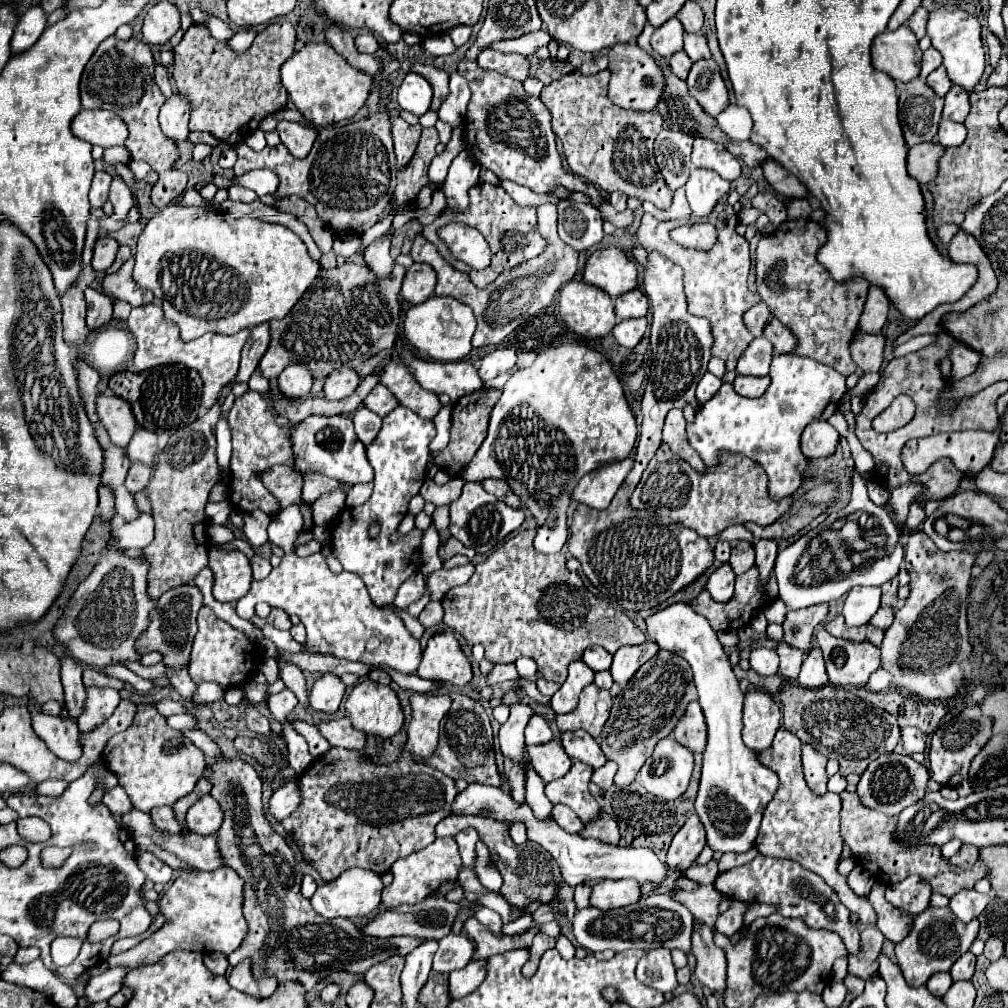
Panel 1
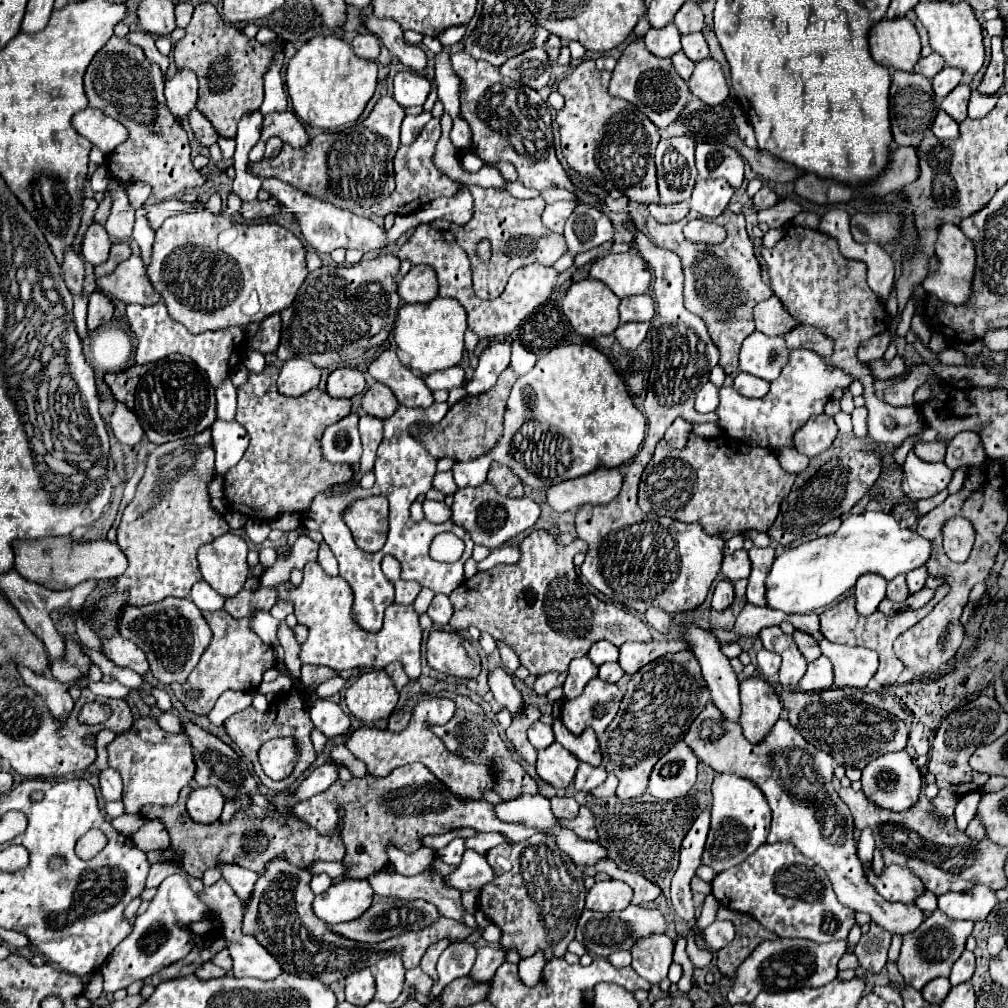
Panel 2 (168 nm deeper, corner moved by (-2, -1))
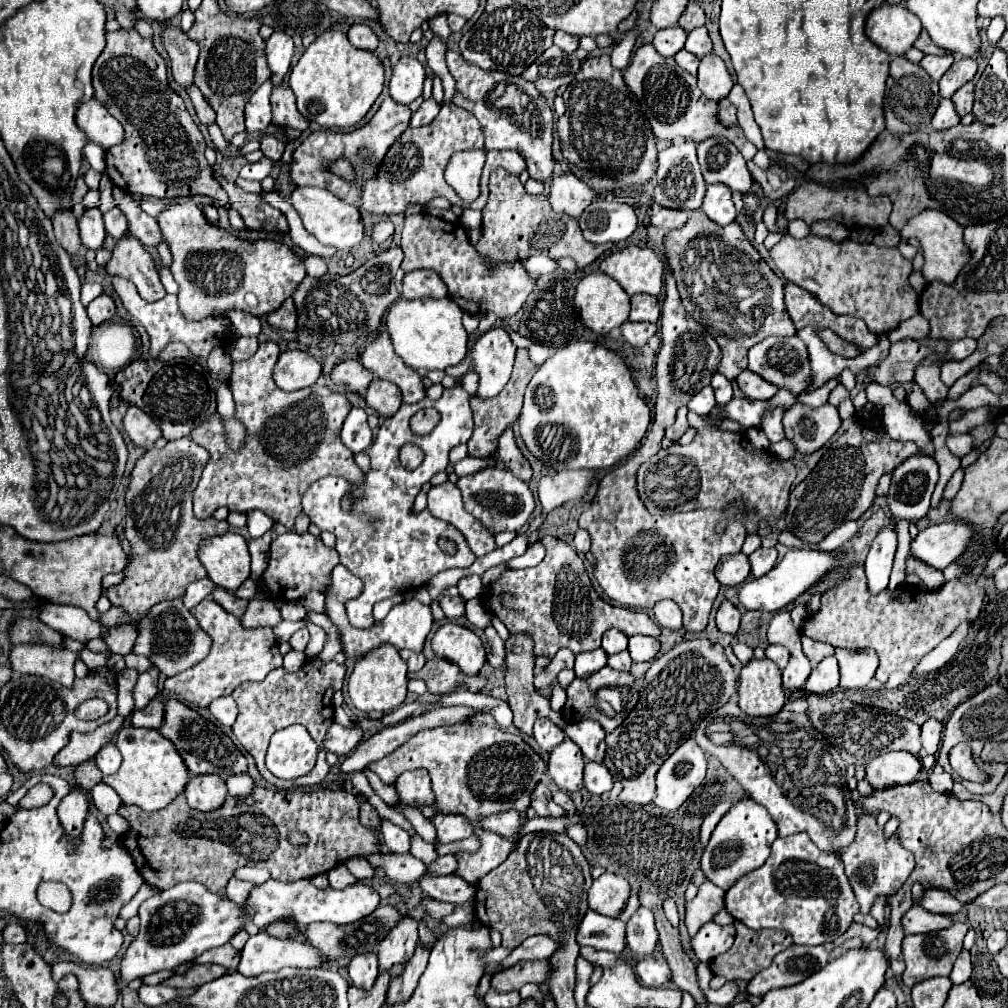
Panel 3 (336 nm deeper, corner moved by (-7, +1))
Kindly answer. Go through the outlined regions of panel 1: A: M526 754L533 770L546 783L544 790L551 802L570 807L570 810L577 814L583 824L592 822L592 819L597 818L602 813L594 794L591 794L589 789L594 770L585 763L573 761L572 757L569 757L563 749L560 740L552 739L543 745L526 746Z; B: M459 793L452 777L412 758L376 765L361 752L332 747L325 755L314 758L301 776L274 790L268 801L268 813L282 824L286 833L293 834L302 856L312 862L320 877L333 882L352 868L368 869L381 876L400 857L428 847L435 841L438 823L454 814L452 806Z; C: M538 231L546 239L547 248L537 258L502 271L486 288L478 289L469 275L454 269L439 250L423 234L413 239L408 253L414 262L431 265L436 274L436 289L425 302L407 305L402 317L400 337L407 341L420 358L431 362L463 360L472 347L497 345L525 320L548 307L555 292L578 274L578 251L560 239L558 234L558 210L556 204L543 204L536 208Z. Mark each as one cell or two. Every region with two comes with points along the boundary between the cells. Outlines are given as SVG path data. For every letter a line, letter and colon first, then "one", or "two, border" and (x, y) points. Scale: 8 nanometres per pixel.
A: two, border (573, 761), (563, 776), (546, 783)
B: two, border (297, 777), (301, 800), (280, 822)
C: two, border (433, 294), (453, 296), (471, 309), (475, 317), (475, 328), (470, 338), (472, 346)

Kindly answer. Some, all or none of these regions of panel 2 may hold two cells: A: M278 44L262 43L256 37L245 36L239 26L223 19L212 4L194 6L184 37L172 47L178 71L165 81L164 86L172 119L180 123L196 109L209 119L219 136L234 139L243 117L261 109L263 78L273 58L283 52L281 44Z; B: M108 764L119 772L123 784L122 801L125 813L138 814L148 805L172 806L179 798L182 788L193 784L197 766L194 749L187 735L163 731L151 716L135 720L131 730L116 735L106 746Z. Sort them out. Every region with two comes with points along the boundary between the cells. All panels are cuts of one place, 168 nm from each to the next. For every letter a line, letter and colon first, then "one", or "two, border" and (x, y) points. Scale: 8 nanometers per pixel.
A: two, border (178, 71), (187, 68), (196, 76), (196, 108)
B: one

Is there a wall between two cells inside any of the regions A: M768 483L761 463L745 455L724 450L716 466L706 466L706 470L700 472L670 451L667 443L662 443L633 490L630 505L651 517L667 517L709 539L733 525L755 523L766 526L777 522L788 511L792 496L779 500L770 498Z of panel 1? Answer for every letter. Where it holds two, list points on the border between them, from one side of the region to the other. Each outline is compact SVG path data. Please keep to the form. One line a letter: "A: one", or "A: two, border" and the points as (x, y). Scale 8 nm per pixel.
A: one

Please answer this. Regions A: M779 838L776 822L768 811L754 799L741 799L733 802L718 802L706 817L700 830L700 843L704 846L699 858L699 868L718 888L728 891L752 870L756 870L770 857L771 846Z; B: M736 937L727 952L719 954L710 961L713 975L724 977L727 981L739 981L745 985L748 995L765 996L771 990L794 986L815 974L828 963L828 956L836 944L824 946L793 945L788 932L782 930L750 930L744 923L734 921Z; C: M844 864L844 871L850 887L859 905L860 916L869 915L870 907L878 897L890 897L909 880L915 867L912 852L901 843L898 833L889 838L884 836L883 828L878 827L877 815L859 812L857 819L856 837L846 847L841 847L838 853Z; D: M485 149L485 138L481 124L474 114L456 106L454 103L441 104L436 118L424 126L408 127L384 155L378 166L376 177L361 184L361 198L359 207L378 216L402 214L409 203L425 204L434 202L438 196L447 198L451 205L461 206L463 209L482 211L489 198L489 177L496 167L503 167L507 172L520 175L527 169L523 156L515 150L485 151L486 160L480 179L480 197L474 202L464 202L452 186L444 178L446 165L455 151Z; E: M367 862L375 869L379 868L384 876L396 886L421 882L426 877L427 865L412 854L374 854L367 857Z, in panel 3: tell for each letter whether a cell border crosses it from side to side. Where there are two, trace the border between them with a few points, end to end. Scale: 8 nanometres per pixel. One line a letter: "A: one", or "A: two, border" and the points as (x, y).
A: two, border (734, 802), (717, 822), (704, 846)
B: two, border (792, 945), (782, 949), (766, 967), (744, 984)
C: one
D: one
E: one

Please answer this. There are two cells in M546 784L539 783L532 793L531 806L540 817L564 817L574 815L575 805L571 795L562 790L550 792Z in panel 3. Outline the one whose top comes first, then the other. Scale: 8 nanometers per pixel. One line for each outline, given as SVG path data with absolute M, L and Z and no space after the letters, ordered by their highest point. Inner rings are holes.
M539 783L532 793L531 806L540 817L564 817L566 810L552 801L552 792L546 784Z
M556 790L556 792L552 794L552 801L560 805L561 808L564 808L567 815L574 815L575 805L573 804L569 793L562 792L562 790Z

